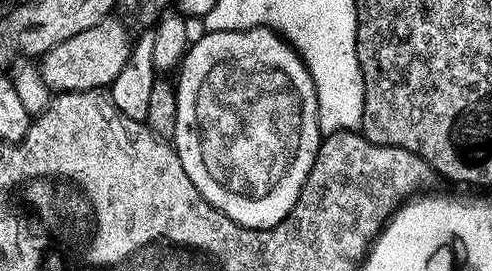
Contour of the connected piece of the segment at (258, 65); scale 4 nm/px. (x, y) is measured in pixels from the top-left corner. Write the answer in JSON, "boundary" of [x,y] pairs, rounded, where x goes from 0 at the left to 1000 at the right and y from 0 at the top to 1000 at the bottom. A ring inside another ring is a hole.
{"boundary":[[[524,96],[512,111],[421,118],[413,144],[384,170],[362,273],[360,472],[356,476],[352,535],[356,557],[364,565],[364,587],[376,635],[384,635],[384,664],[392,664],[392,679],[400,679],[400,708],[409,708],[409,723],[417,723],[417,738],[439,760],[457,797],[465,797],[482,827],[504,834],[516,849],[545,849],[571,812],[579,812],[579,797],[608,734],[608,712],[620,679],[624,638],[630,635],[640,601],[640,568],[648,554],[652,520],[648,446],[640,424],[644,369],[640,365],[636,295],[628,280],[620,236],[591,173],[589,155],[577,155],[559,114],[541,111],[535,96]]]}

